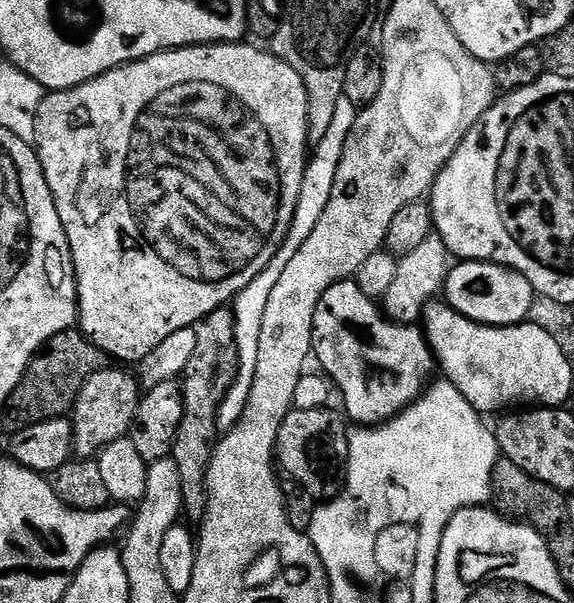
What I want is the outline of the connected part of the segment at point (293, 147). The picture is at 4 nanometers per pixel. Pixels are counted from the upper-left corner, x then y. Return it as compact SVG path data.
M248 43L197 44L191 48L156 52L144 60L122 64L76 88L49 91L42 106L38 106L34 147L70 246L76 271L78 328L113 361L145 360L154 346L170 338L170 334L199 324L214 310L235 301L237 294L246 290L246 286L266 270L292 225L298 194L302 190L306 157L310 152L306 86L302 78L298 78L298 70L279 60L275 52L263 52L255 48L260 46Z

